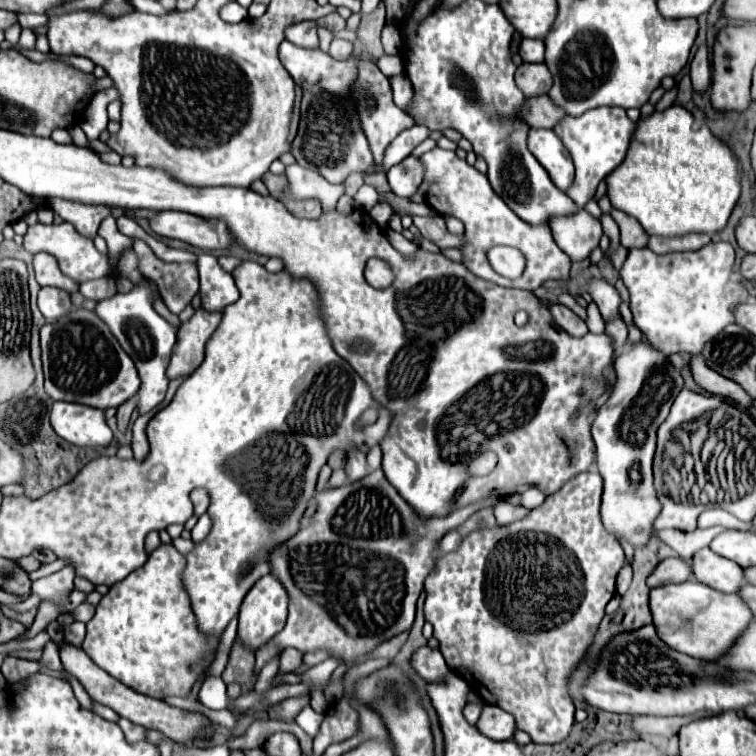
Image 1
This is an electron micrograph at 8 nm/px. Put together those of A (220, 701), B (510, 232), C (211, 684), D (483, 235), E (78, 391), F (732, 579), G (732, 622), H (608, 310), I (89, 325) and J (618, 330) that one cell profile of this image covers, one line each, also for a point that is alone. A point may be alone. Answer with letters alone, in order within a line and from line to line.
A C
B D
E I
F
G
H
J

